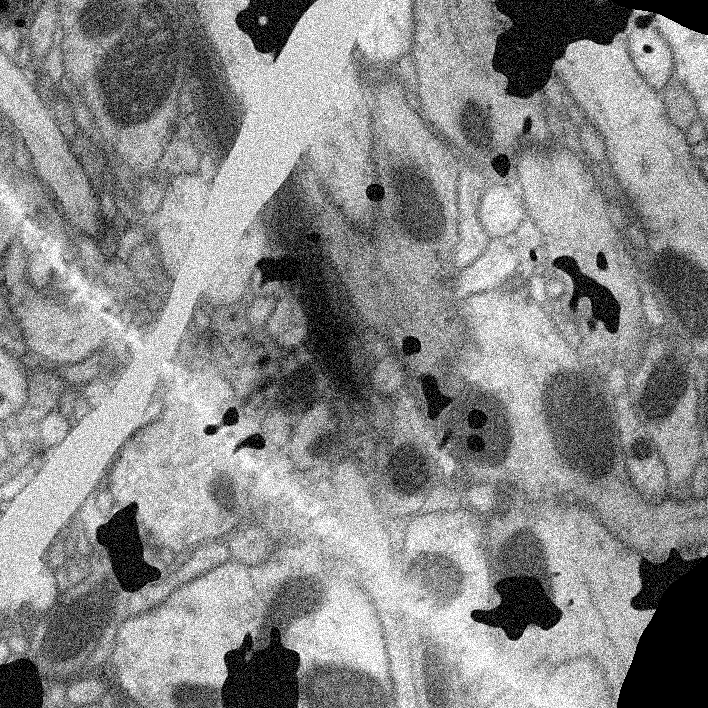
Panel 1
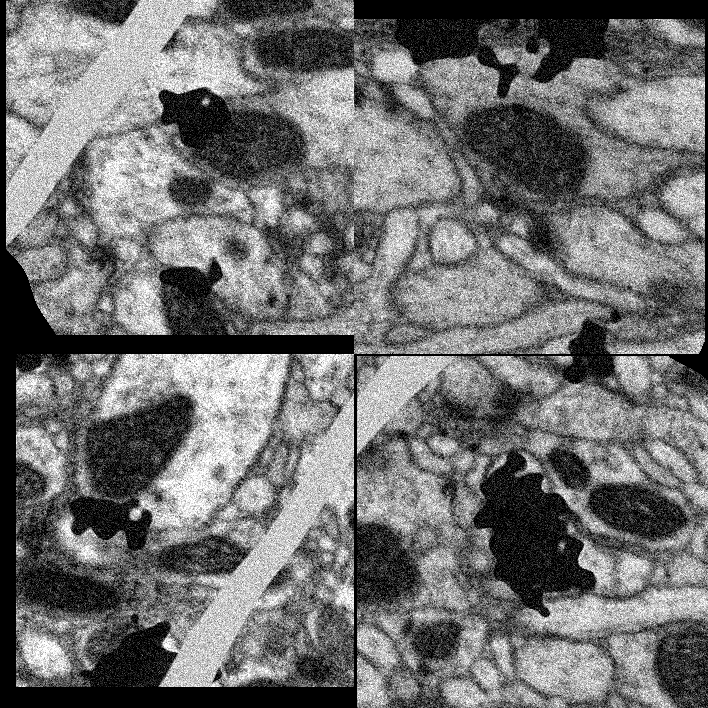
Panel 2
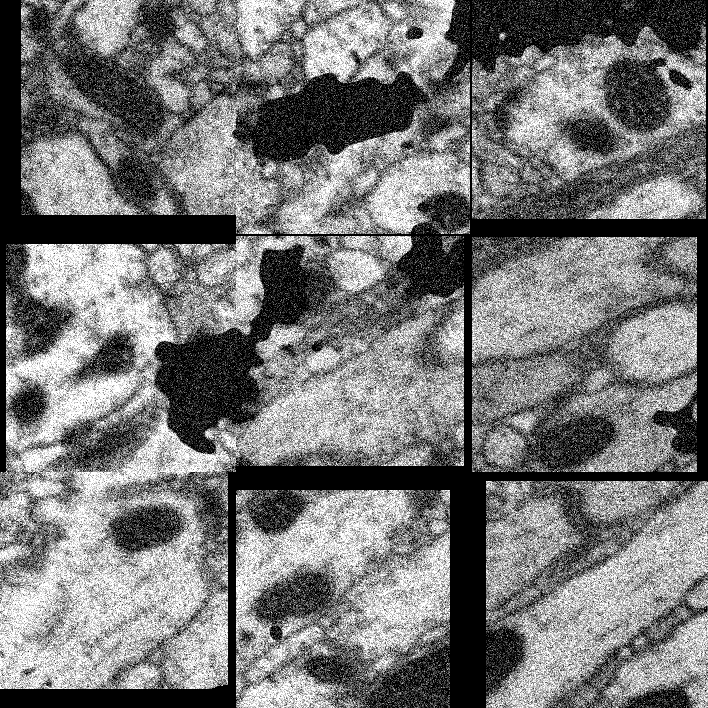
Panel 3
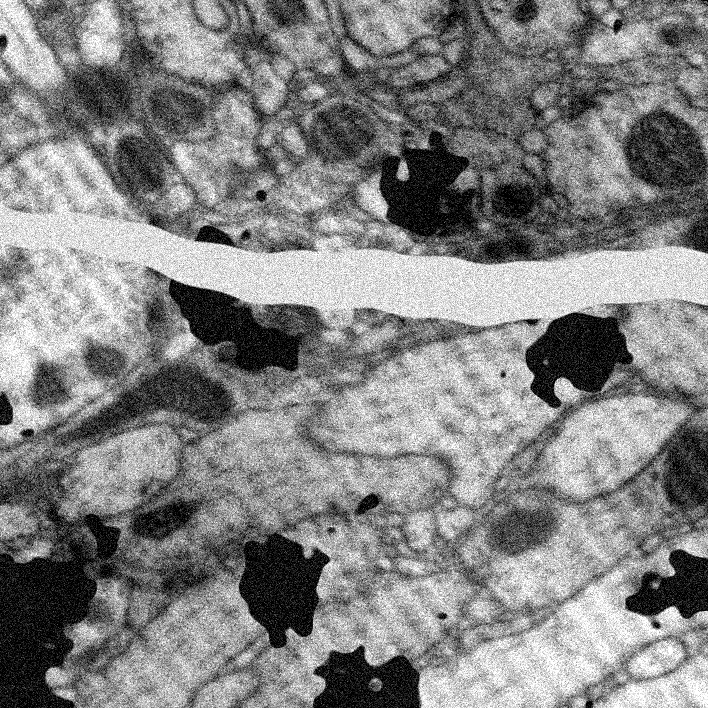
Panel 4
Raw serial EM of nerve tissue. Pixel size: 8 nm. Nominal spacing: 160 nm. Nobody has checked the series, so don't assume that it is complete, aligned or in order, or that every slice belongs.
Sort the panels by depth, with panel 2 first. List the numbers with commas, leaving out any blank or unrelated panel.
2, 1, 3, 4

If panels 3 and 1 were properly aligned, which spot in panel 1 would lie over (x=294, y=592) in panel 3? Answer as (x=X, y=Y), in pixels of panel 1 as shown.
(x=586, y=431)

